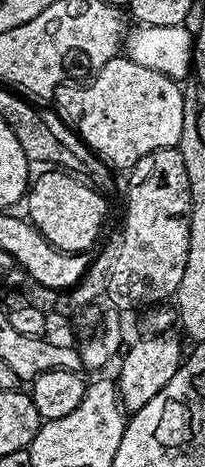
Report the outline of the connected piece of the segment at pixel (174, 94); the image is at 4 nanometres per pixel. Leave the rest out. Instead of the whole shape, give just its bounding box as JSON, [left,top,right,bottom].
[52,56,185,172]

